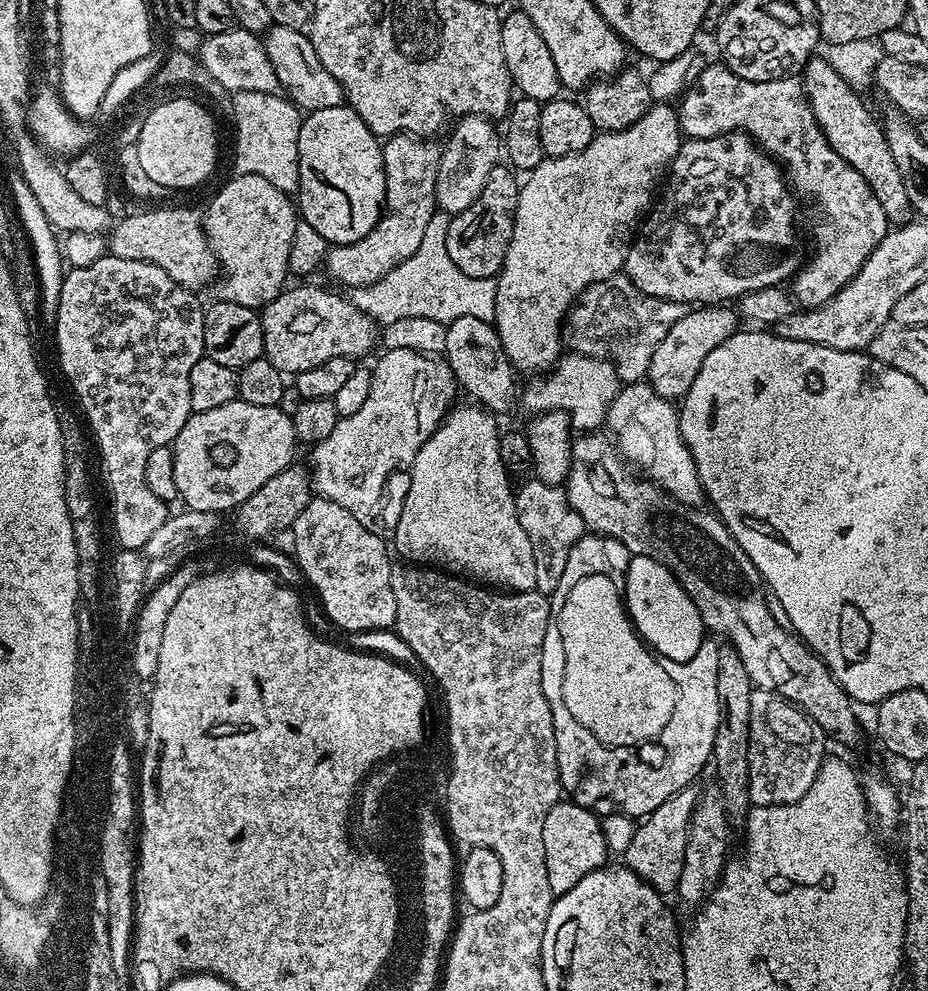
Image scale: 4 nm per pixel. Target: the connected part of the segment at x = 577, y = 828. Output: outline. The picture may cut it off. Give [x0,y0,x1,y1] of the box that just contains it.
[542,798,610,897]

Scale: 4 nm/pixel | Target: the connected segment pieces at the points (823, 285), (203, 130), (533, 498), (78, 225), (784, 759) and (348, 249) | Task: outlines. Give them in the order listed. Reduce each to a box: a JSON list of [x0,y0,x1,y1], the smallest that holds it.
[[678,62,889,309],[134,100,216,190],[515,479,586,597],[21,135,114,234],[748,688,826,807],[326,132,442,290]]

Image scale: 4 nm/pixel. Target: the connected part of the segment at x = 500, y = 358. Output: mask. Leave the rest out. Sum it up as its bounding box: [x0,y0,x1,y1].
[442,318,518,416]

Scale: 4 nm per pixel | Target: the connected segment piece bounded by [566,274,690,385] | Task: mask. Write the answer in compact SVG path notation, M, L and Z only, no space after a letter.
M617 274L606 278L602 282L594 282L583 292L572 305L572 311L566 317L566 344L573 353L580 353L582 356L607 357L616 367L619 379L625 385L643 381L650 370L650 362L654 358L654 350L662 343L662 338L690 310L689 305L670 302L662 298L647 296L640 292L630 282L630 278L623 274Z

